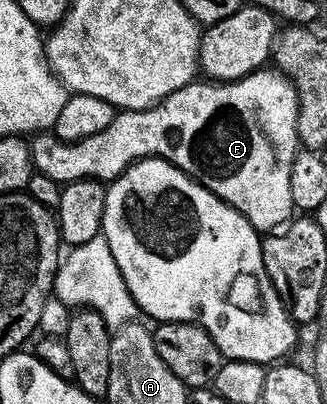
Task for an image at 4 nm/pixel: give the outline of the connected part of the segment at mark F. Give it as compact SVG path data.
M264 68L232 82L196 80L144 110L119 110L106 128L94 136L85 136L85 140L62 142L54 132L39 132L30 139L29 145L36 171L60 184L82 178L96 178L98 182L110 184L142 158L164 158L241 212L254 230L275 232L291 221L295 210L293 195L289 192L289 172L301 149L298 115L295 85L278 69Z

